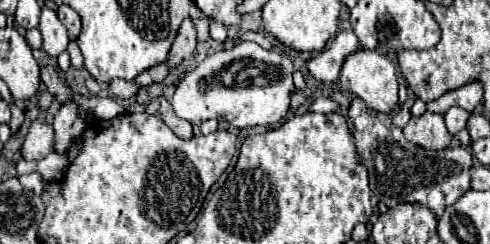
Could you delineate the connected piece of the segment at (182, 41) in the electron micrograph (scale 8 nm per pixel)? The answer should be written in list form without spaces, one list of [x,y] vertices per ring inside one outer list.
[[[184,18],[184,22],[178,28],[176,40],[170,48],[170,56],[168,56],[168,66],[174,68],[176,64],[180,64],[184,58],[188,58],[196,48],[196,28],[194,28],[194,20],[192,18]]]

